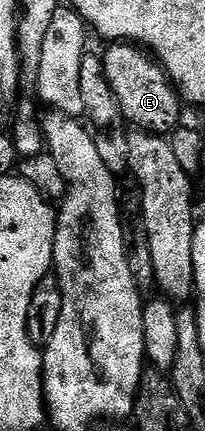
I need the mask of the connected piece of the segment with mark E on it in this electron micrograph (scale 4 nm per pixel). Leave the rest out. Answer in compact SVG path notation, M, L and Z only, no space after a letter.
M112 41L105 47L108 48L102 51L102 58L106 81L117 105L122 109L124 122L154 135L171 136L182 123L182 100L180 92L172 86L168 72L143 46L127 41Z

